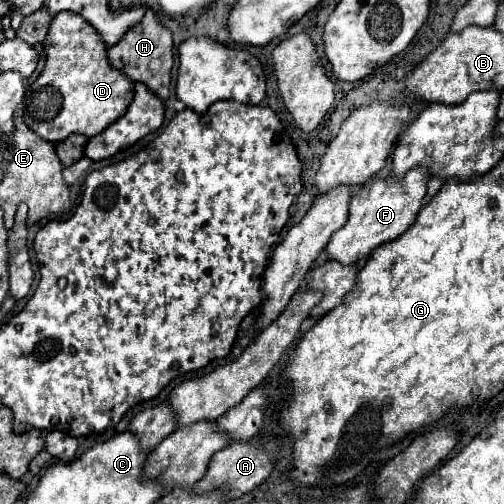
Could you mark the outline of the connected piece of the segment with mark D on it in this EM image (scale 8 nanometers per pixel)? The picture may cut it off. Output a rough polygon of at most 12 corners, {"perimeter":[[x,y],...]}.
{"perimeter":[[59,12],[23,118],[53,144],[125,114],[133,80],[83,16]]}

